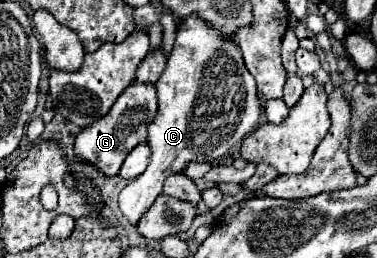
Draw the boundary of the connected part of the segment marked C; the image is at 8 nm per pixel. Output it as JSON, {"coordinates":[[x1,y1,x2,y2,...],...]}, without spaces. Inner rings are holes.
{"coordinates":[[187,18,187,22,177,22,177,38,173,44,171,54,167,56,167,66,163,74,159,76,159,82,155,84,157,94,159,94,159,110,155,120,149,124,149,136,147,142,151,146,151,162,147,170,131,180,119,194,119,208,123,216,129,220,129,224,137,226,143,214,151,208,155,198,161,194,163,182,169,174,181,172,189,162,215,162,223,154,229,152,237,142,241,142,259,122,261,108,259,108,259,98,255,92,255,80,247,72,241,50,237,42,219,30,211,26,209,22,203,22,201,18]]}

